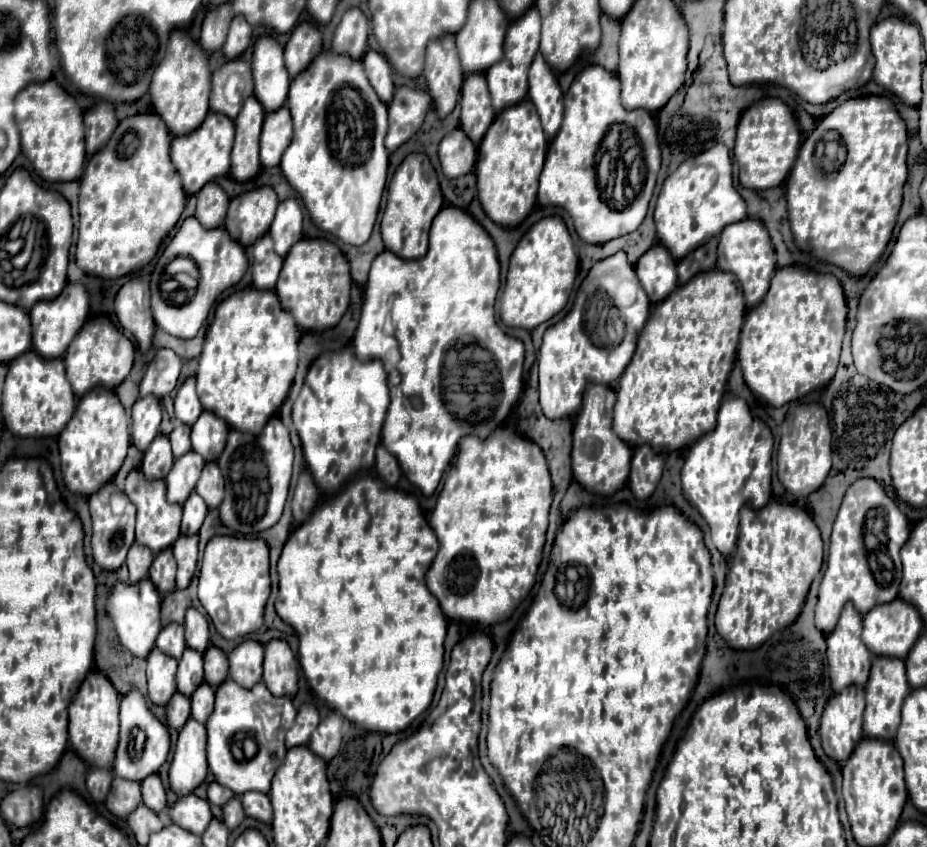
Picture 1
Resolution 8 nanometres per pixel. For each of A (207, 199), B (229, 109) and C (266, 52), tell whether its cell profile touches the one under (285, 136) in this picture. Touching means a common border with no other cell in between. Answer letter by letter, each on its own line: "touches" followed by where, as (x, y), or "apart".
A: apart
B: apart
C: touches (275, 110)

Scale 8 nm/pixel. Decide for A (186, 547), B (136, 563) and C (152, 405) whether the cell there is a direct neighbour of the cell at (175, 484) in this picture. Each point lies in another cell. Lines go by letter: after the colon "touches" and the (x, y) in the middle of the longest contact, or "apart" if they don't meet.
A: apart
B: apart
C: apart

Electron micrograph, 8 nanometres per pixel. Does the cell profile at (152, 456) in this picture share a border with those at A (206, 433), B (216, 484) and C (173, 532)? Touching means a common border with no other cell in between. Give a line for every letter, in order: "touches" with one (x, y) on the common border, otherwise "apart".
A: apart
B: apart
C: touches (148, 479)

